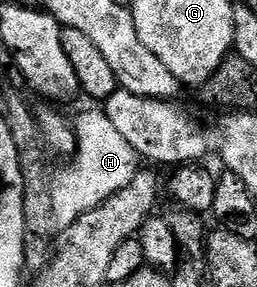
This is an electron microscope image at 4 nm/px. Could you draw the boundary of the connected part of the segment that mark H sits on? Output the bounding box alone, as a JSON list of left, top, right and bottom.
[51,109,138,228]

